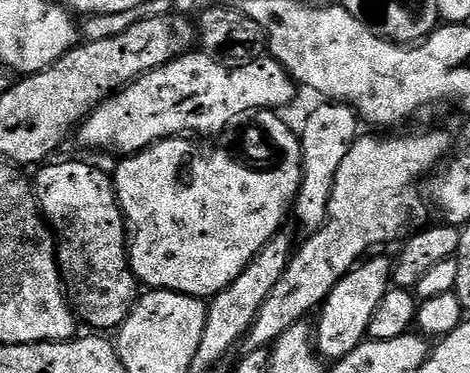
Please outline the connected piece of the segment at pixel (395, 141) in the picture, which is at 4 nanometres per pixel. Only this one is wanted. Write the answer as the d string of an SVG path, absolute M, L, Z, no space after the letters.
M444 130L408 134L405 138L357 138L338 168L324 227L307 235L303 239L304 247L293 253L286 272L282 272L282 280L274 284L274 292L266 296L266 304L262 304L256 322L248 329L247 349L254 351L271 347L282 332L305 321L311 310L312 313L319 311L338 280L372 252L367 250L394 241L407 228L408 217L412 214L412 198L408 195L412 185L423 174L430 173L436 162L444 157L447 159L453 153L451 150L452 138Z

